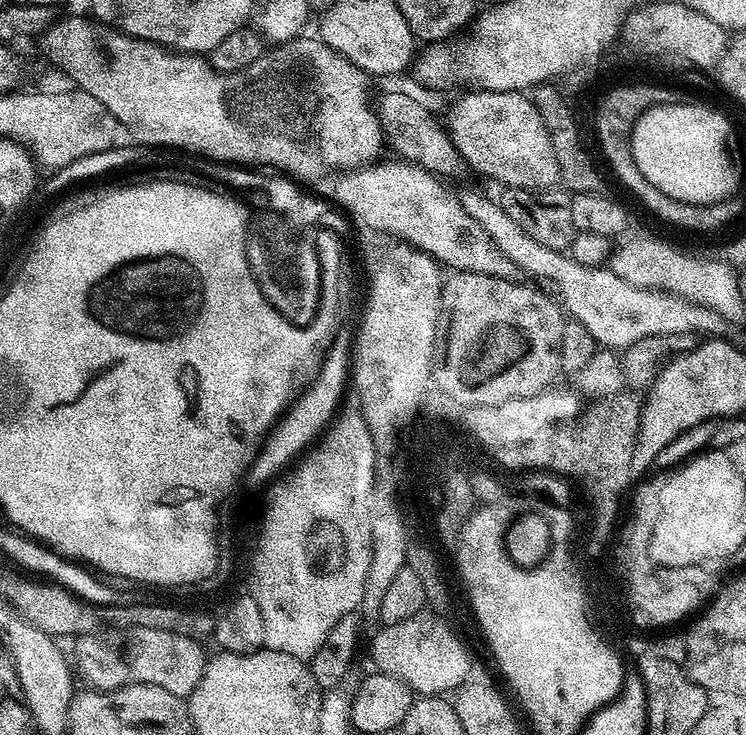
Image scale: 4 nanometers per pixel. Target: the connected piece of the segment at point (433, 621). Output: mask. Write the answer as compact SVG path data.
M421 614L406 618L406 622L385 624L372 640L375 671L406 682L406 686L421 697L455 693L469 679L468 671L472 668L468 652L455 630L436 616L439 615Z

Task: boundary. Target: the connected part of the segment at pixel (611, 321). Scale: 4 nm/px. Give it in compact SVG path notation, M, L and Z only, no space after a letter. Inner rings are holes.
M474 188L459 189L457 196L466 214L490 234L498 248L515 262L517 269L524 271L525 268L532 275L554 280L563 288L562 304L567 315L586 326L597 345L605 349L623 350L638 338L654 334L720 334L726 328L726 322L717 312L678 296L669 296L667 292L653 292L651 288L630 286L630 282L622 282L622 278L618 278L611 267L580 264L571 255L550 250L542 246L542 242L534 242L534 238L530 238L526 230L522 230L522 226L518 226L518 222L514 222L506 210L502 210L499 199L492 197L491 200L486 193Z

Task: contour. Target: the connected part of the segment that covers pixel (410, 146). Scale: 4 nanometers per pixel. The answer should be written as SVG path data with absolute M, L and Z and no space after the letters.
M388 92L384 101L379 101L378 111L387 141L396 147L397 157L409 164L418 164L427 172L440 178L469 175L468 163L454 146L447 127L432 117L432 112L420 100L415 100L408 92Z

